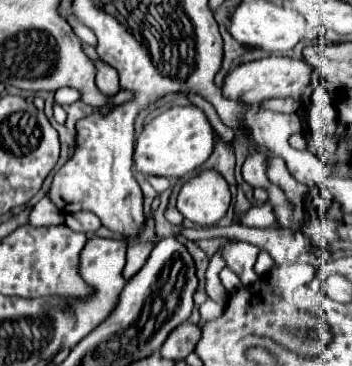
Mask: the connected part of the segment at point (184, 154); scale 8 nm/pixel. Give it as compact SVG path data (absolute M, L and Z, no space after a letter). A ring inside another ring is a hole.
M175 105L145 125L135 145L135 169L143 175L185 177L199 169L213 153L215 131L205 113L195 105Z

